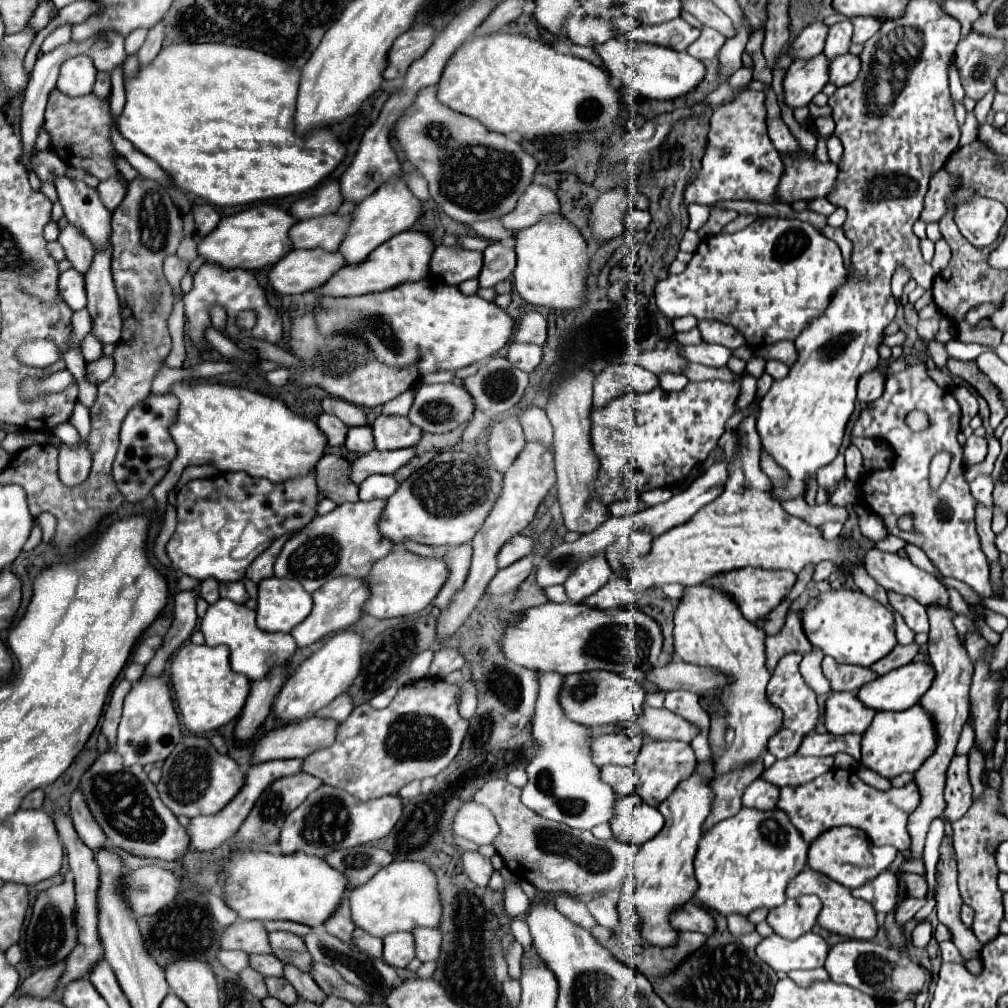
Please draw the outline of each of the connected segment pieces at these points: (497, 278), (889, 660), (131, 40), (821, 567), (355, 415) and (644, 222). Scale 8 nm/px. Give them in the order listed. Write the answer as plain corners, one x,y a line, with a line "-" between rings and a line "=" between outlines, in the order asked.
494,242
484,250
484,268
478,276
480,286
496,286
502,280
508,280
512,276
512,270
516,266
516,252
512,246
506,246
504,242
=
916,644
896,646
890,654
886,654
886,658
878,660
878,662
872,666
872,670
874,670
878,676
882,676
882,674
886,674
886,672
890,672
890,670
896,670
896,668
900,668
900,666
910,664
916,654
918,654
918,646
916,646
=
138,28
138,30
134,30
130,36
126,36
126,52
128,52
130,56
138,52
138,48
142,46
142,42
146,40
146,34
148,34
148,30
=
820,562
820,564
814,568
812,580
814,580
814,582
822,582
822,580
826,580
832,572
834,572
834,566
832,566
830,562
=
326,396
322,400
322,408
324,408
324,412
338,416
348,426
366,426
368,424
364,410
362,408
356,408
354,404
346,402
346,400
338,400
338,398
=
630,210
626,218
626,228
630,230
644,230
652,222
652,216
648,210

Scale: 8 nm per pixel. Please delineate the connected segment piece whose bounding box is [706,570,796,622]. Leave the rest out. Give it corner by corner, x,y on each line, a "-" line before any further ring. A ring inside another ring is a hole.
730,570
726,574
718,574
718,578
708,578
708,586
718,586
720,590
726,590
726,594
734,594
734,600
738,602
738,608
742,610
742,616
746,620
756,622
764,618
794,586
796,574
788,570

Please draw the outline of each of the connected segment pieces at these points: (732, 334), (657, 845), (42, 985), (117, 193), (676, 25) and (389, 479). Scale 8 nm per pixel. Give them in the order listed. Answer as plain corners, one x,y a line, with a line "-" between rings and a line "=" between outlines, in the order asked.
698,322
698,328
702,332
704,342
708,344
722,344
732,350
746,344
742,342
742,334
738,334
734,326
726,326
724,322
=
696,774
678,786
662,804
660,814
664,816
664,828
646,844
640,846
634,858
634,906
640,916
640,936
652,946
674,946
674,938
678,932
670,926
670,914
684,906
694,898
694,890
698,890
694,876
694,854
698,848
698,840
702,838
702,822
710,812
710,788
700,782
=
58,962
54,966
48,966
44,970
36,970
32,976
28,976
22,984
20,984
20,996
32,996
32,998
48,998
54,988
56,982
60,978
64,970
64,962
=
114,176
114,178
108,178
106,182
100,182
98,184
98,192
100,192
100,198
104,202
104,206
114,212
116,206
122,202
124,194
126,194
126,180
122,176
=
676,18
664,24
656,24
656,26
636,26
628,34
628,38
636,42
650,42
650,44
668,46
672,50
684,52
698,38
698,34
700,34
698,28
690,26
682,18
=
370,476
360,484
360,500
382,498
388,500
398,490
394,476

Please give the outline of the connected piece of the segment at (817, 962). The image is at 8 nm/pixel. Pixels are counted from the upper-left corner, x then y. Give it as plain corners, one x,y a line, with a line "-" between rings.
808,932
798,940
790,942
778,934
772,934
760,942
756,948
758,958
762,958
776,972
790,970
812,970
824,966
828,944
822,936

